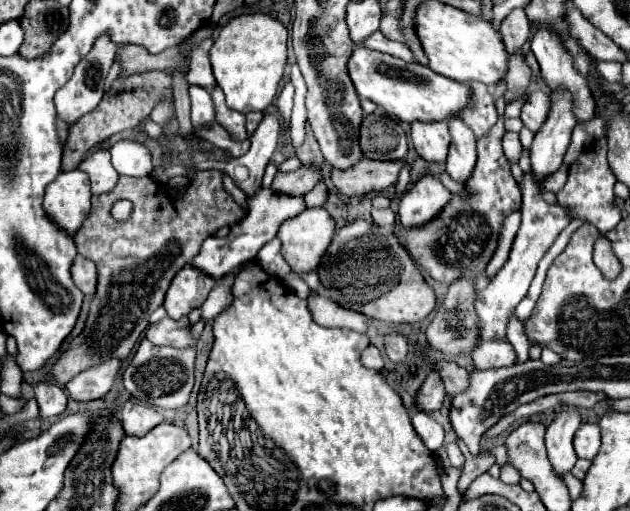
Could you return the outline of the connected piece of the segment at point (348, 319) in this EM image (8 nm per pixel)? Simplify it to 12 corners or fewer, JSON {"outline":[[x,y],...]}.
{"outline":[[319,293],[307,297],[321,327],[367,329],[365,315],[347,311]]}

